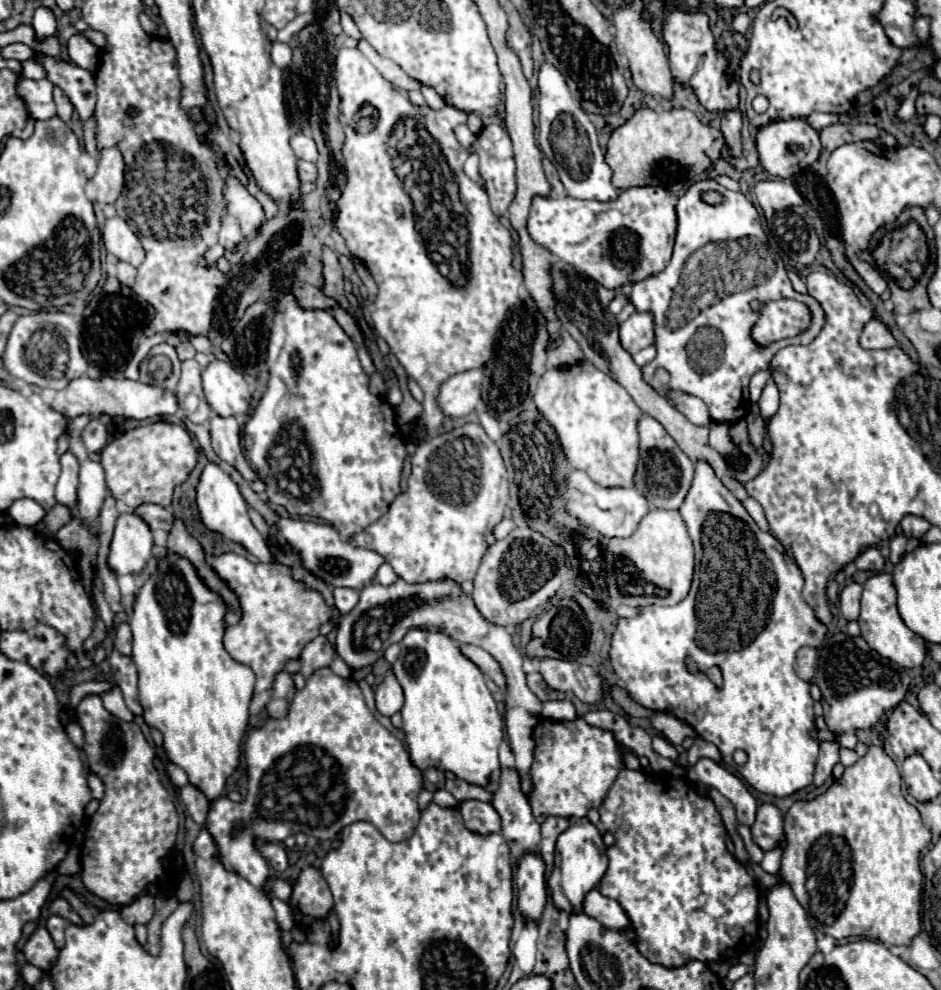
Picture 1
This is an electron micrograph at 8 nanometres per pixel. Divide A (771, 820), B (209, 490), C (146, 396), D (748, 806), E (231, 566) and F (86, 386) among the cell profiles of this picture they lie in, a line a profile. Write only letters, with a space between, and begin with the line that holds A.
A
B
C F
D
E

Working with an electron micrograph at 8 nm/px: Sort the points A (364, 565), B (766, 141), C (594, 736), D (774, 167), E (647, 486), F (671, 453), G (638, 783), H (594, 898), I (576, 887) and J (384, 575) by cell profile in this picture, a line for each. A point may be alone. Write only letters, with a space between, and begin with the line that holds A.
A
B D
C
E F
G
H
I
J

